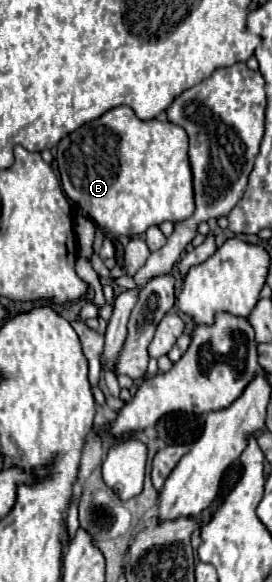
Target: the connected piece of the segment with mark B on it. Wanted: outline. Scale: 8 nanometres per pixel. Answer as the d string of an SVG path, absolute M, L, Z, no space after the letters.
M116 106L62 138L56 146L56 164L66 196L110 236L138 236L152 224L158 226L164 220L186 220L194 212L188 134L168 120L140 120L130 106Z

